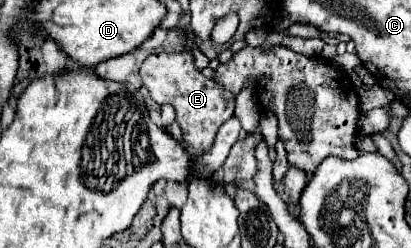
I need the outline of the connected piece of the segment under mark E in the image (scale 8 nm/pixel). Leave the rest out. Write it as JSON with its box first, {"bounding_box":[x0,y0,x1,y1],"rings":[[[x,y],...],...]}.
{"bounding_box":[140,53,234,151],"rings":[[[154,53],[142,63],[140,77],[156,103],[168,103],[176,109],[176,121],[182,127],[182,139],[192,147],[192,151],[210,151],[220,125],[226,123],[234,113],[234,95],[214,79],[204,77],[194,67],[192,53]]]}

